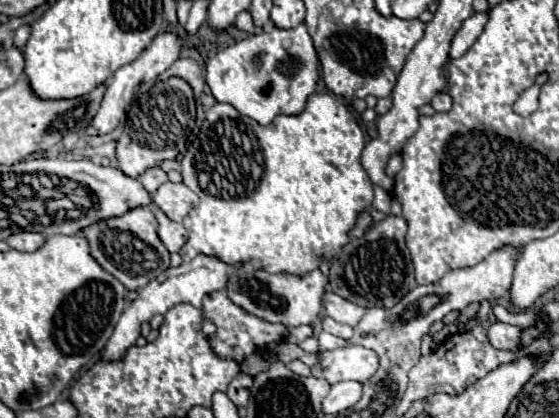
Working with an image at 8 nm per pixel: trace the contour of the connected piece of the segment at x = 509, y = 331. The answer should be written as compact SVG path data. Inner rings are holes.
M495 321L493 325L489 325L487 333L489 333L489 341L495 349L515 349L521 341L521 327L507 325L501 321Z

